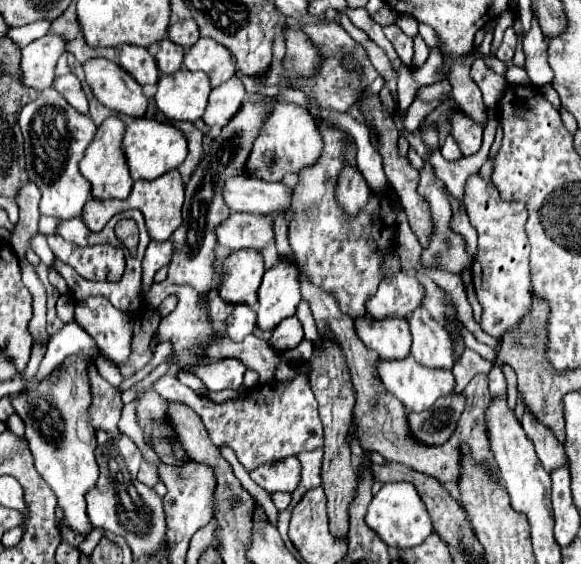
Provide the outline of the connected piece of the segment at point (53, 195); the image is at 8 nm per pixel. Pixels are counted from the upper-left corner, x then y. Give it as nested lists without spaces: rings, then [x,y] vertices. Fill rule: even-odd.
[[[45,88],[39,92],[37,100],[27,104],[19,114],[19,126],[25,138],[25,162],[29,180],[35,180],[41,190],[41,214],[55,216],[59,220],[79,218],[85,202],[91,198],[91,184],[79,176],[79,160],[83,150],[95,138],[95,124],[89,116],[79,116],[75,108],[55,92],[55,88]]]

